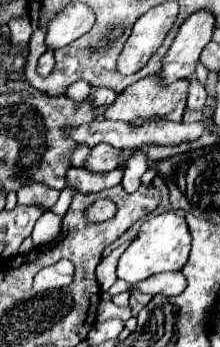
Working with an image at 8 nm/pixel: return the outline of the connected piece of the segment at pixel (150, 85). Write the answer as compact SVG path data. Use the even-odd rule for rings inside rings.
M160 74L146 76L146 78L138 80L136 84L128 86L122 94L118 94L114 104L106 108L104 116L108 120L124 120L124 122L130 122L130 124L134 124L136 120L148 120L148 118L168 118L168 120L180 122L182 114L184 114L184 106L186 106L188 86L190 86L188 78L182 78L174 84L162 84Z

